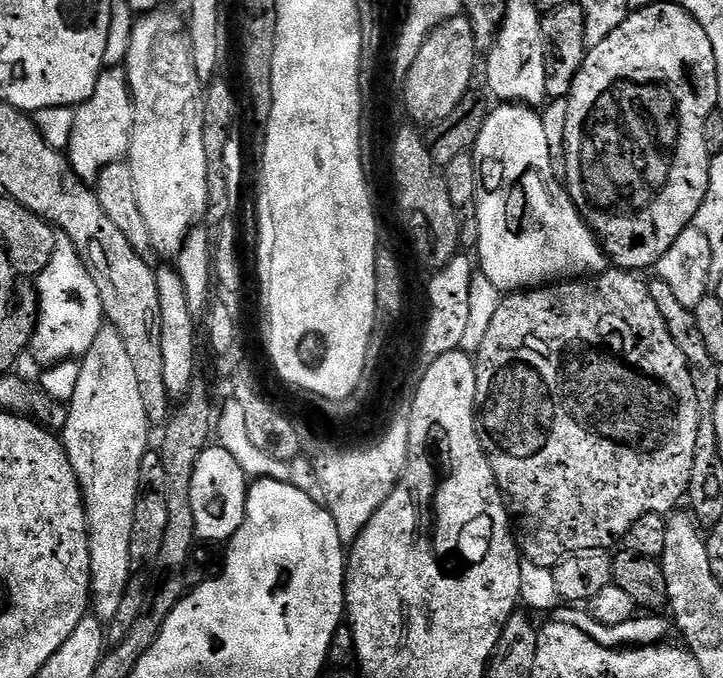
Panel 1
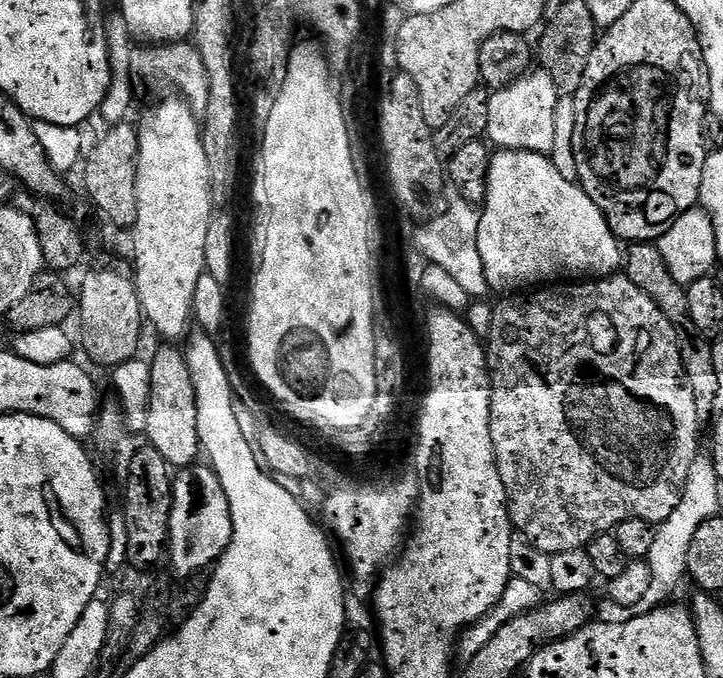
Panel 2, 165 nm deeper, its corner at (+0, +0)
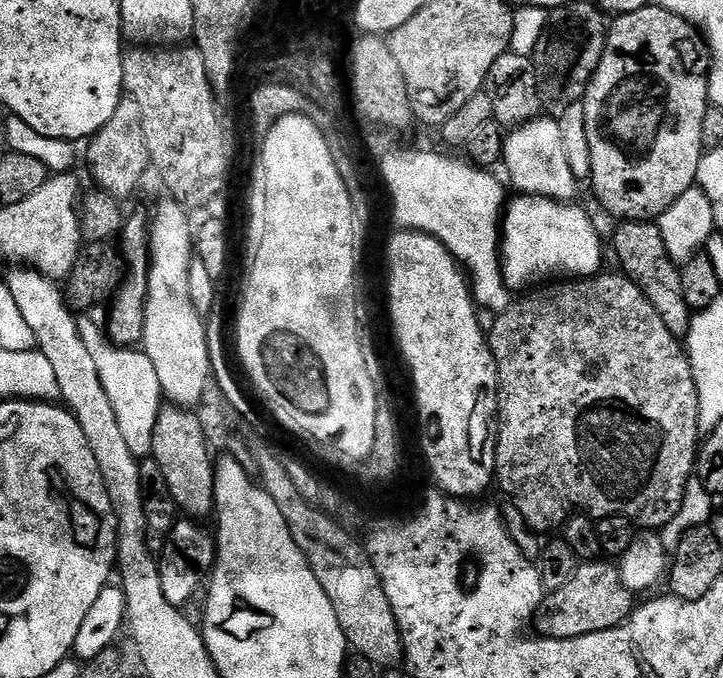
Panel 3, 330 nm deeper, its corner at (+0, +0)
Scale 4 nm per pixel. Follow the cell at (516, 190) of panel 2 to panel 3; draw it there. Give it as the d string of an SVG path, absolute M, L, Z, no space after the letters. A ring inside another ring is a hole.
M545 196L515 197L517 200L507 205L502 216L502 247L500 249L500 269L509 292L520 294L529 286L540 286L553 278L591 278L601 271L606 244L600 241L596 224L579 208L576 202L561 202Z

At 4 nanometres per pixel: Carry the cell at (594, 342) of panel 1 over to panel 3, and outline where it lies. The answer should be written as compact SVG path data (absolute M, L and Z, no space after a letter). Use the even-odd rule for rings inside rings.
M597 274L591 278L572 278L567 282L556 282L551 286L544 286L539 290L532 290L527 294L521 295L505 312L499 313L494 332L488 336L488 347L492 349L492 356L496 359L496 368L500 371L500 406L498 409L498 439L496 442L498 488L500 484L501 490L509 496L507 499L510 501L510 504L521 511L522 518L525 519L529 527L537 534L552 532L555 528L556 531L563 529L564 525L568 522L568 517L579 513L581 510L596 518L601 516L625 516L626 518L630 518L633 524L639 526L641 529L660 530L665 524L670 523L682 508L687 484L689 480L693 479L694 469L698 464L698 449L702 443L702 433L698 426L698 410L700 407L698 406L698 390L694 382L692 364L688 361L688 353L685 345L681 343L677 336L670 334L670 330L666 330L666 322L662 322L662 318L658 318L657 312L654 311L654 306L650 306L650 302L646 302L642 290L638 290L638 286L634 286L632 280L629 280L623 274L615 274L616 276L604 275Z

